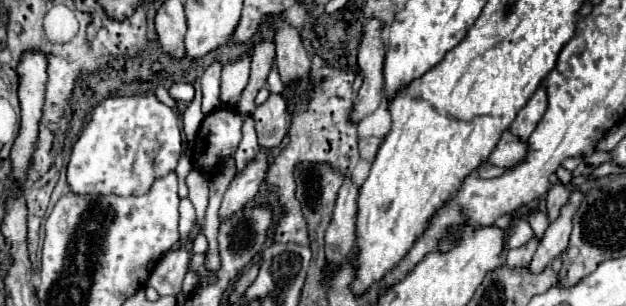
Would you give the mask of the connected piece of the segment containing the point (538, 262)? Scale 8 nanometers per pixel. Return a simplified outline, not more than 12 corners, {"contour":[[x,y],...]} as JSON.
{"contour":[[572,192],[546,230],[528,270],[540,274],[568,246],[572,214],[582,200]]}

